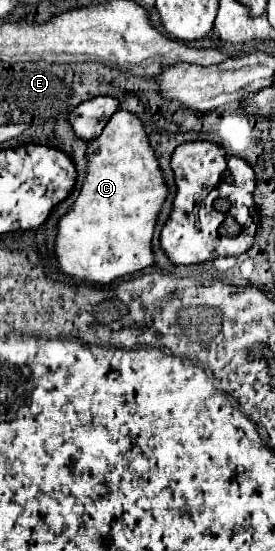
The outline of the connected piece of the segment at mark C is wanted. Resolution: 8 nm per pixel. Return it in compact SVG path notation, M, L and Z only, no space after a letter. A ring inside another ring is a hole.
M115 111L103 133L91 143L87 177L77 203L57 223L55 257L61 273L109 285L117 277L153 265L153 227L167 197L167 187L143 125L129 111Z

